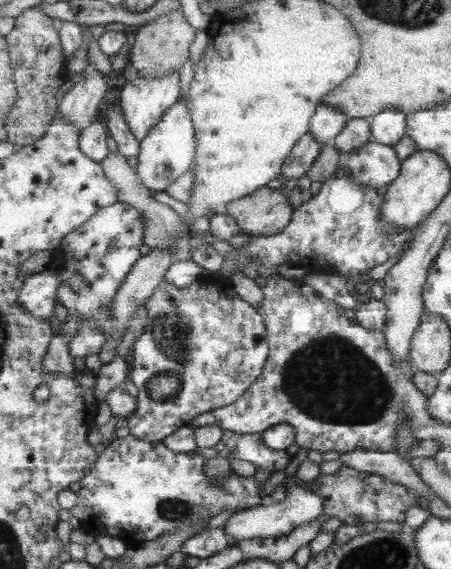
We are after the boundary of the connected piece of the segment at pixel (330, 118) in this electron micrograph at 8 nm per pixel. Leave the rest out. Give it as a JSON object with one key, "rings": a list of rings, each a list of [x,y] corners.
{"rings":[[[320,104],[312,117],[309,133],[320,143],[333,143],[346,129],[349,117],[340,107]]]}

